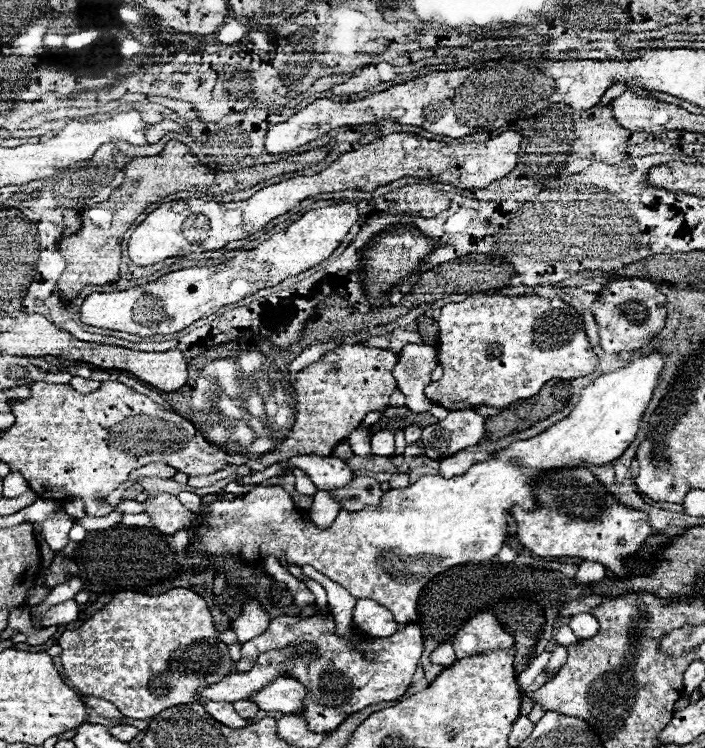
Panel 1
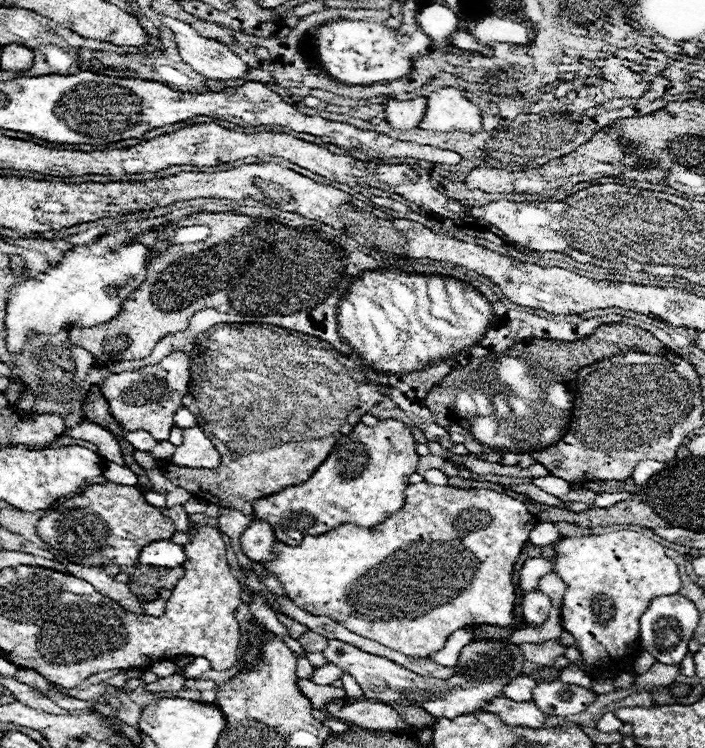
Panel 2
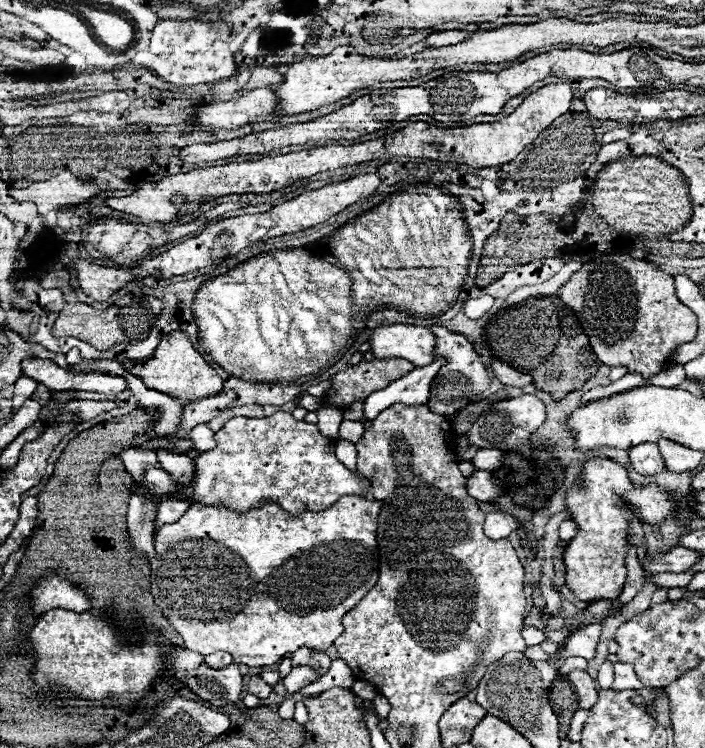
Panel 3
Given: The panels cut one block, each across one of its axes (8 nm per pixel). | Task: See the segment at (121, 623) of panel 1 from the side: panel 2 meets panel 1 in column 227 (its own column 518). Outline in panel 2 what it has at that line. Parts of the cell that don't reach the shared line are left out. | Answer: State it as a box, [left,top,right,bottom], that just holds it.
[312,640,524,718]

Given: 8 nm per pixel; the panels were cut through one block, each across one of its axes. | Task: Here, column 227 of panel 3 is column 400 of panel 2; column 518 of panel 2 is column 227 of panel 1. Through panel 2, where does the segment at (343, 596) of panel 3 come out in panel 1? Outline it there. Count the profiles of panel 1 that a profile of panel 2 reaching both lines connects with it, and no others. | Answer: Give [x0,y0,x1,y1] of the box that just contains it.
[144,352,668,624]

